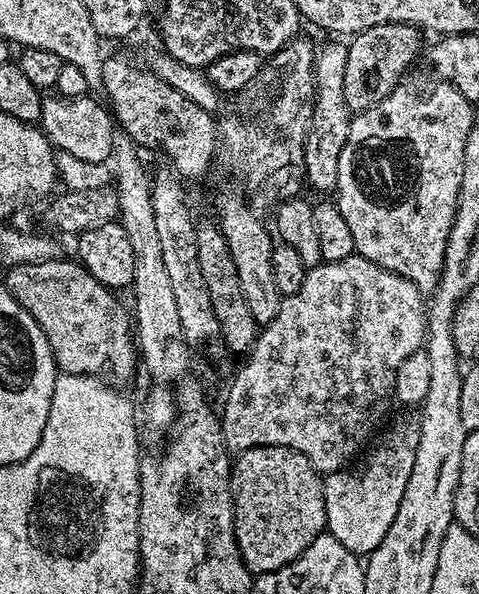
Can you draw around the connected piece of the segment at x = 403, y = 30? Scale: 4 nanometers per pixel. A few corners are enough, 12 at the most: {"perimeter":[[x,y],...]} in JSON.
{"perimeter":[[383,24],[347,41],[352,114],[395,90],[421,29]]}

